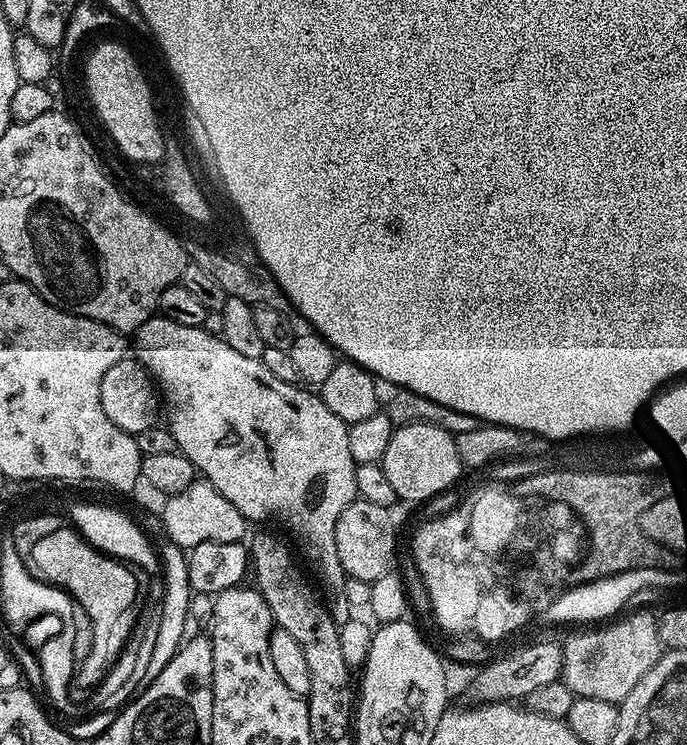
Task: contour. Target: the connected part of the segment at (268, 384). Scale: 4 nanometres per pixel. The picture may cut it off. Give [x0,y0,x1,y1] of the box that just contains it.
[134,314,357,602]

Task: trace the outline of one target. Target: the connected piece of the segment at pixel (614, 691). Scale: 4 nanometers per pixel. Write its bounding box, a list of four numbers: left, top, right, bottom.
[559,616,662,706]

